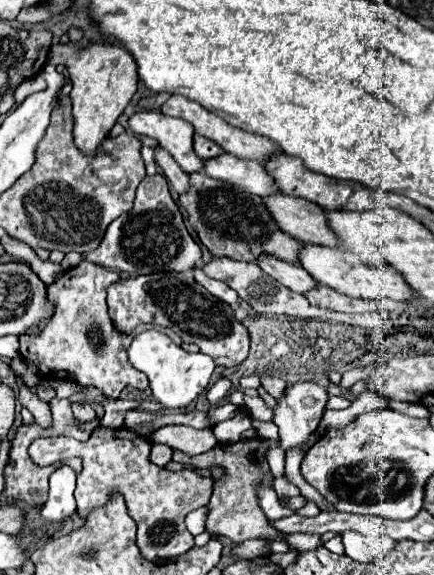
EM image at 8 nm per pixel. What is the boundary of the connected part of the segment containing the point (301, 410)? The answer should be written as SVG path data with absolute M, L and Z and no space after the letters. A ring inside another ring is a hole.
M314 381L294 383L278 401L274 423L280 429L280 449L290 451L304 447L316 431L326 409L328 393Z

